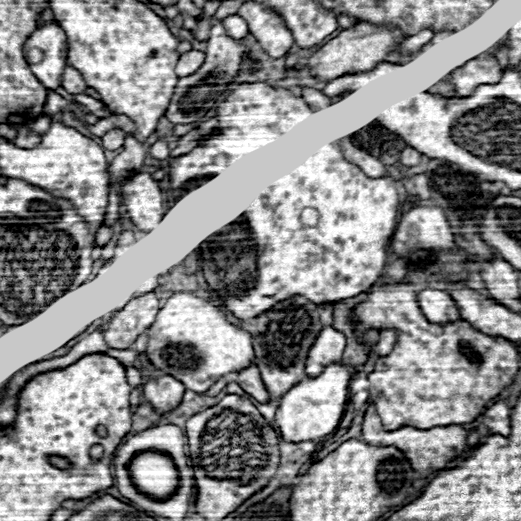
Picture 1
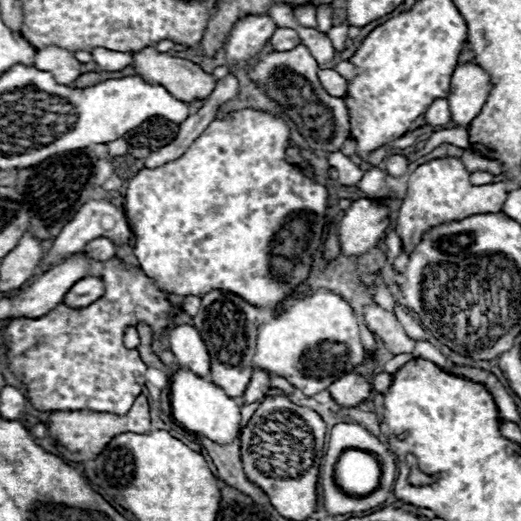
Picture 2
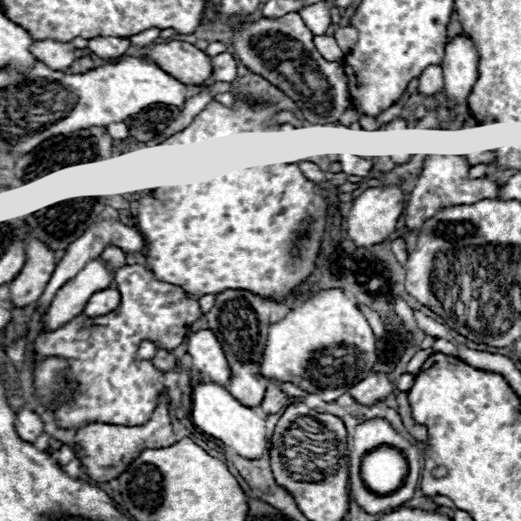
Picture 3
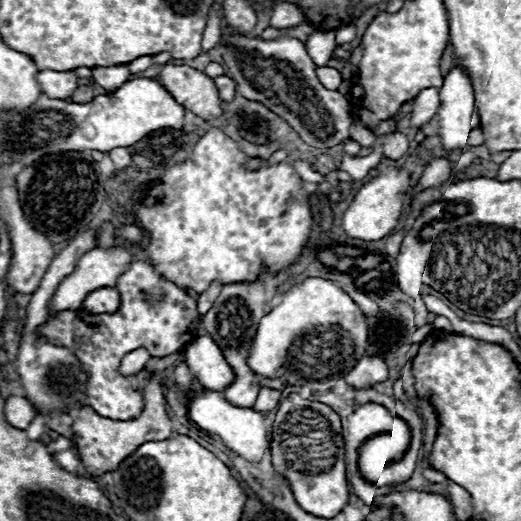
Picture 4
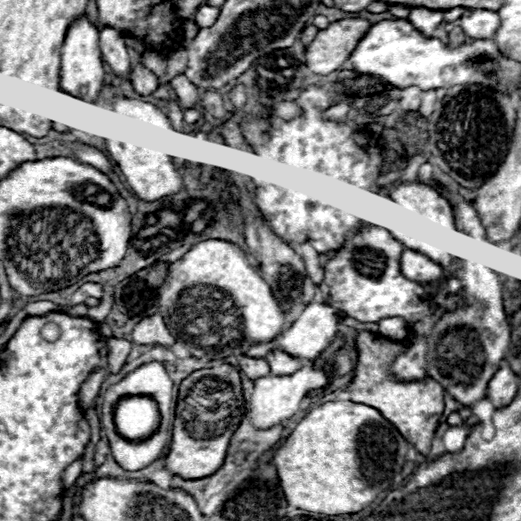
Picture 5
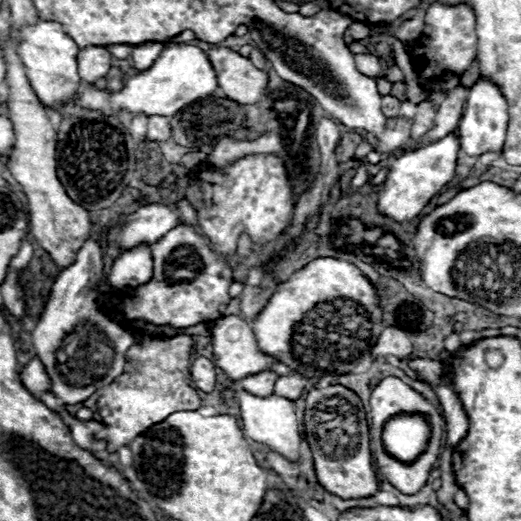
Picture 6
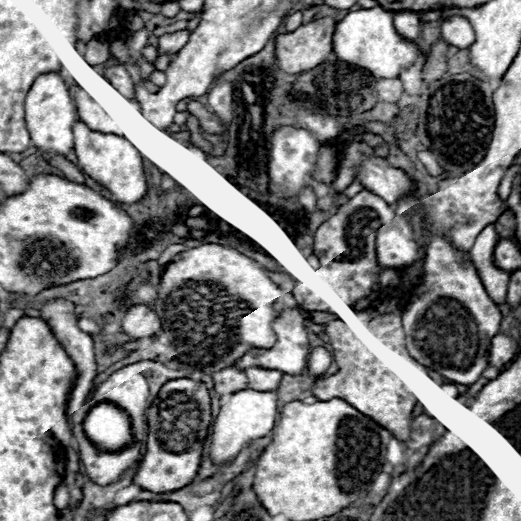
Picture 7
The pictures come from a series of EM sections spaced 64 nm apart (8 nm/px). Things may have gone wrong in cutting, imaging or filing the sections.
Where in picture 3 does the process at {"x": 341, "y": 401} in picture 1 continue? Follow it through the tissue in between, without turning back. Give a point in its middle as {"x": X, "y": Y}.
{"x": 216, "y": 413}

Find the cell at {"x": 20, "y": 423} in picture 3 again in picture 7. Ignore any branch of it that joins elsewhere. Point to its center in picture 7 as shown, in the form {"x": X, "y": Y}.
{"x": 502, "y": 349}

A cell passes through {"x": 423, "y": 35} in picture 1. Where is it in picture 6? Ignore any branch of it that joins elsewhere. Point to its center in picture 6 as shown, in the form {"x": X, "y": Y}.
{"x": 144, "y": 56}

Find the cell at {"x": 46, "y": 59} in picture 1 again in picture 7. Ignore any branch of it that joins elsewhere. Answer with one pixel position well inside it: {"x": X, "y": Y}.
{"x": 49, "y": 112}

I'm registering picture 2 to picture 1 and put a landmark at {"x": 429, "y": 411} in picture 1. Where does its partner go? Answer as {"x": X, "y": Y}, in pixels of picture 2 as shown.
{"x": 82, "y": 399}

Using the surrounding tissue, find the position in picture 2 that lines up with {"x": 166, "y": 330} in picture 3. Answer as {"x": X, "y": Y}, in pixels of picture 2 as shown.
{"x": 152, "y": 328}

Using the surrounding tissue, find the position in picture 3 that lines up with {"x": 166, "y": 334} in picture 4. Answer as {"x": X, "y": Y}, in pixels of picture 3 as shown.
{"x": 170, "y": 330}

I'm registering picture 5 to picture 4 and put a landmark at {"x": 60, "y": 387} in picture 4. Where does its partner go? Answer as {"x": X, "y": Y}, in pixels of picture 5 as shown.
{"x": 460, "y": 361}

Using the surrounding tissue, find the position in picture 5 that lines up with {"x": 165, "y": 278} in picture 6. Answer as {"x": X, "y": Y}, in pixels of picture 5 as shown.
{"x": 384, "y": 270}

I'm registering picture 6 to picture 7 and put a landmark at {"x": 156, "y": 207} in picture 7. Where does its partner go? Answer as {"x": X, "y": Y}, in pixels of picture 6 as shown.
{"x": 375, "y": 218}

